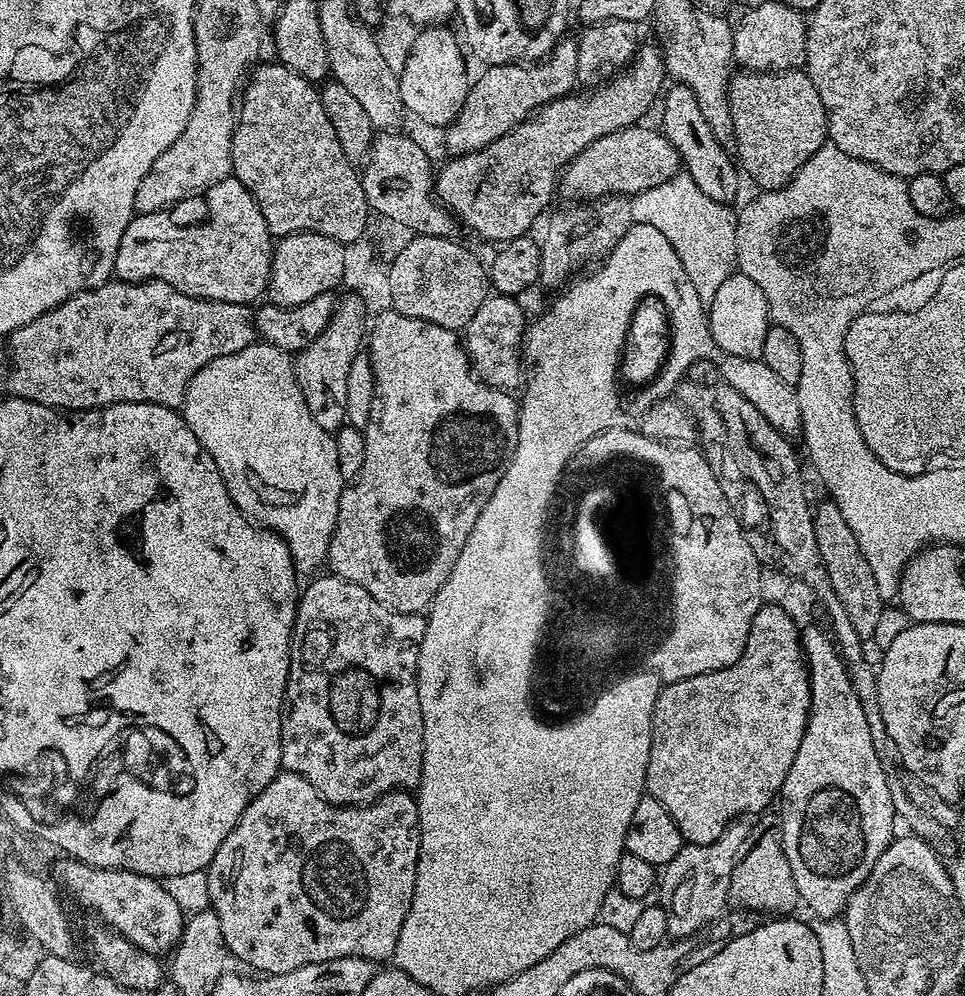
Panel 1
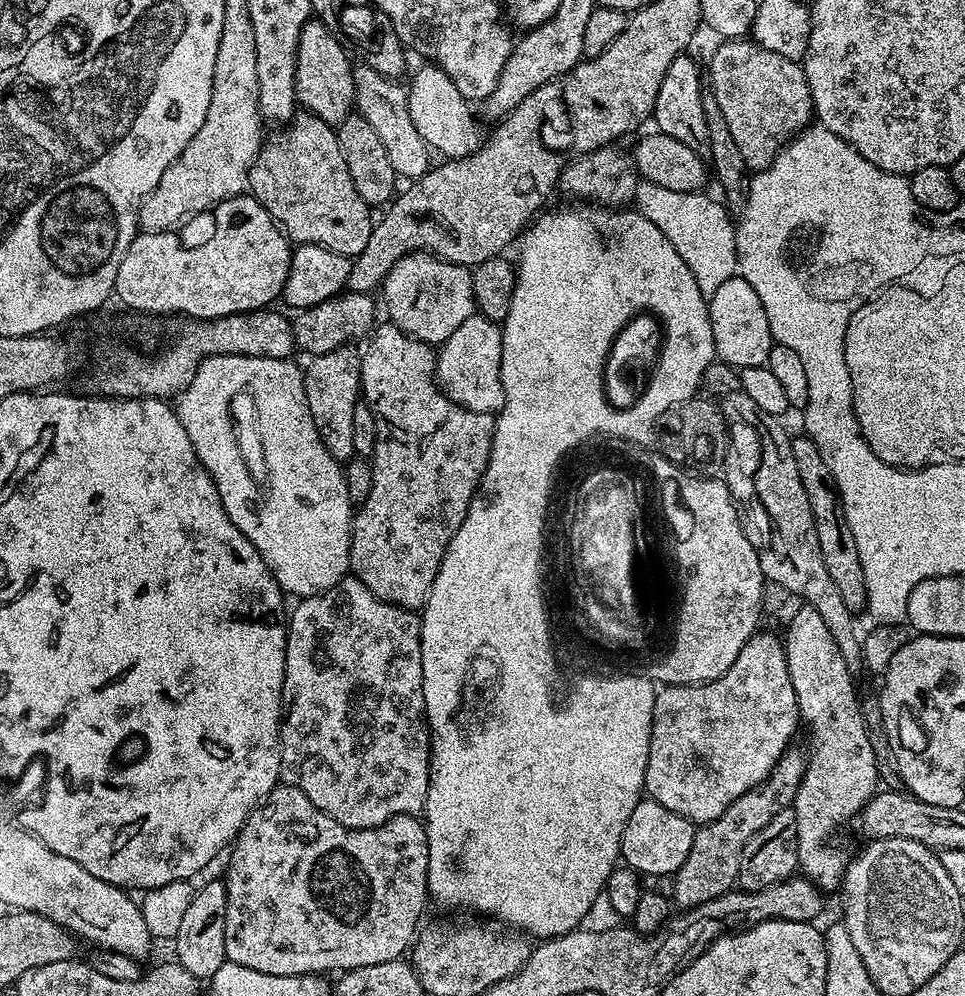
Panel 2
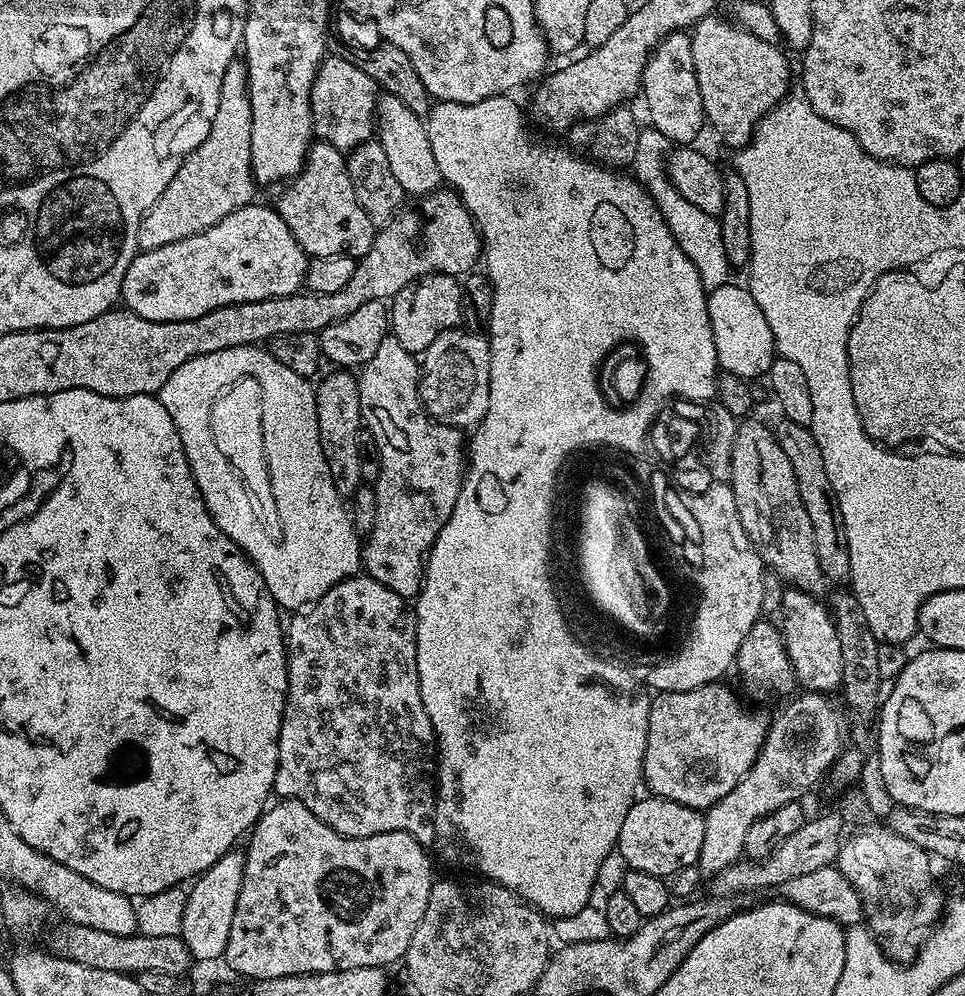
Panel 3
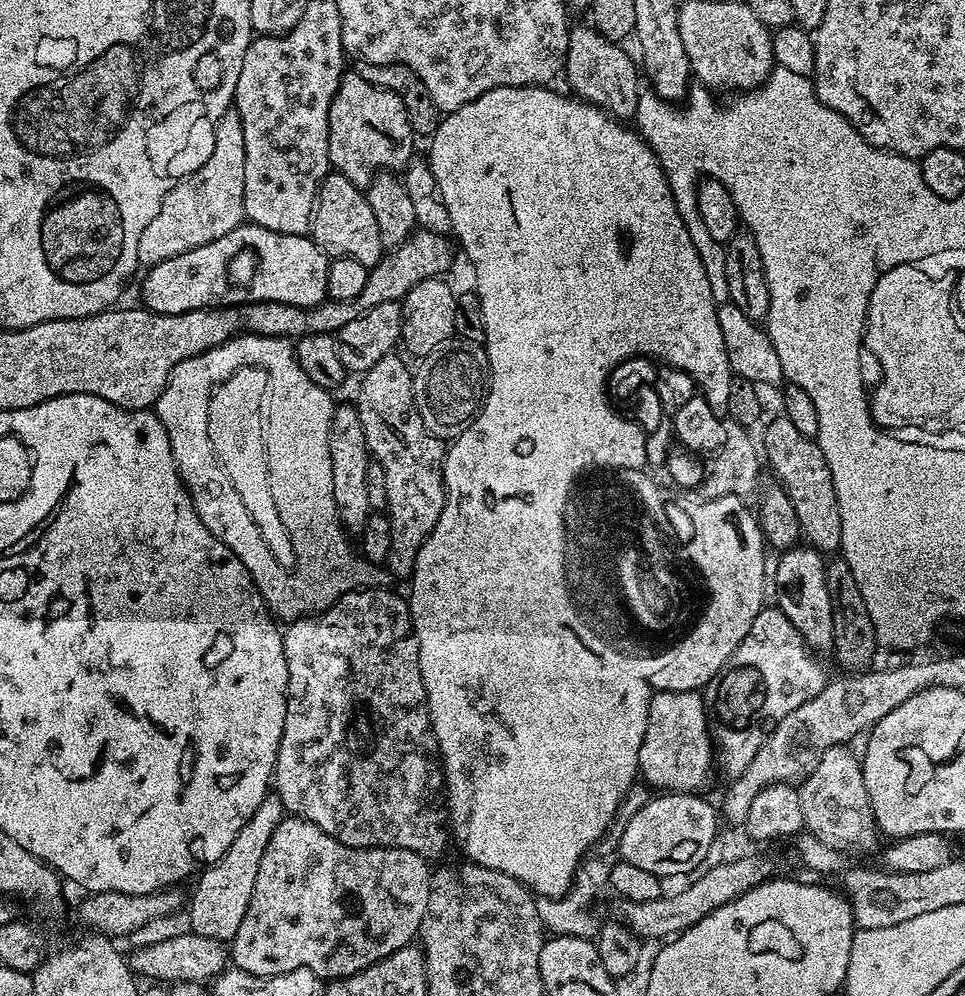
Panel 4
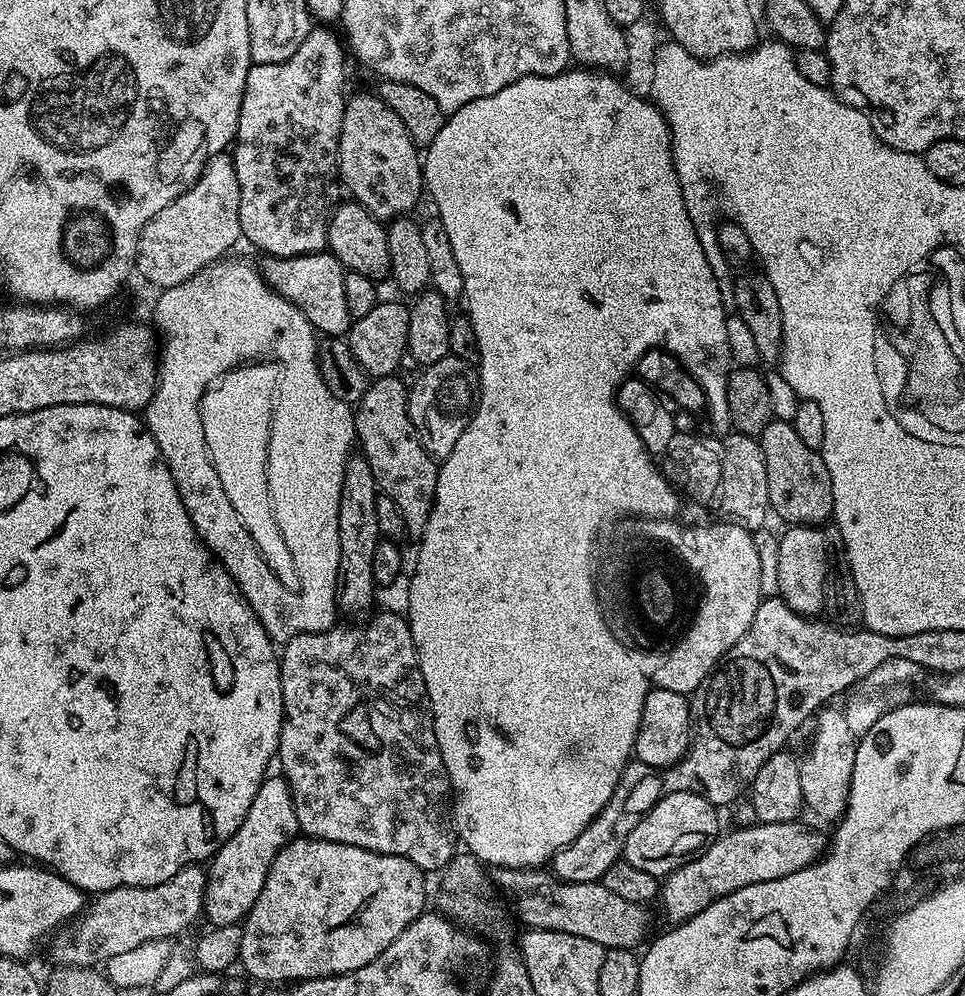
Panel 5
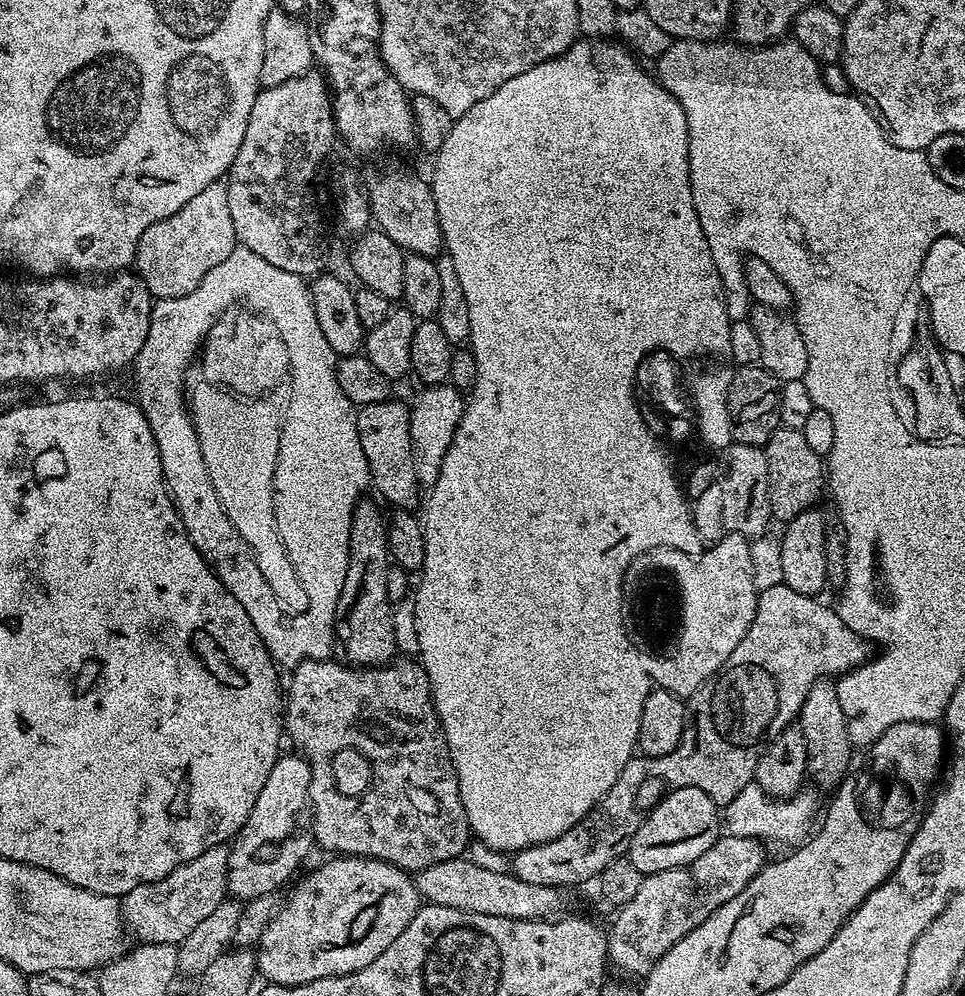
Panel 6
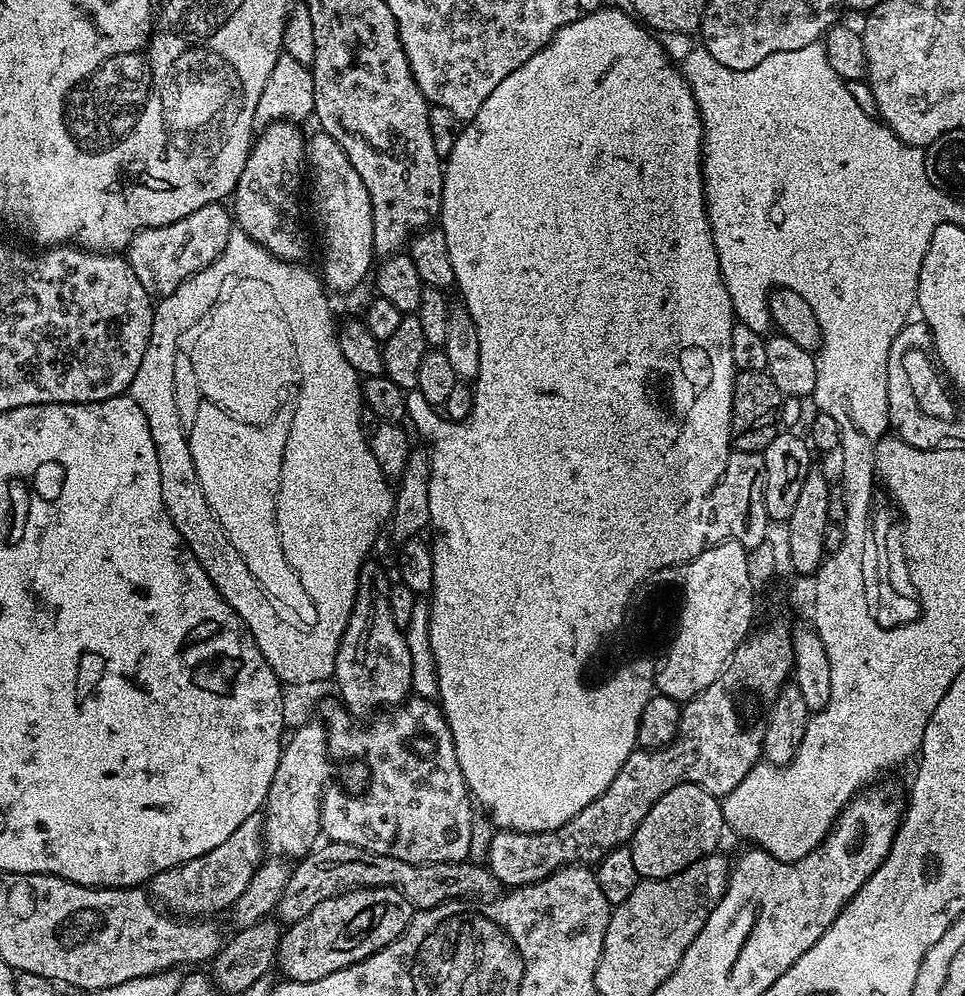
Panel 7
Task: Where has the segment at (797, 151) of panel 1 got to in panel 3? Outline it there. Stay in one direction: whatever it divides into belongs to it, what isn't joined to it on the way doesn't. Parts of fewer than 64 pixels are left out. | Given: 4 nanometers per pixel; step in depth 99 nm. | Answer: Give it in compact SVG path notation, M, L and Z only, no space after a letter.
M720 14L702 18L690 32L694 50L694 74L698 74L698 90L702 94L704 119L716 127L716 132L732 147L739 150L747 146L756 132L756 125L775 104L789 95L791 84L794 84L794 72L788 69L788 60L780 53L781 49L756 38L754 34L741 28L731 19L723 20Z

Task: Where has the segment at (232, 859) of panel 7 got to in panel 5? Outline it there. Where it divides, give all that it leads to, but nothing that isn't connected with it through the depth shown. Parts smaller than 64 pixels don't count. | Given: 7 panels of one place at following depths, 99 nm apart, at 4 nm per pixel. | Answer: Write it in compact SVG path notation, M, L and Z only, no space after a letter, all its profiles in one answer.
M193 866L178 870L174 878L162 882L158 886L145 888L115 888L109 892L99 893L96 900L87 905L75 920L63 925L51 937L48 952L52 955L52 964L59 967L96 968L107 965L110 958L118 958L118 954L127 954L134 946L142 946L142 942L155 940L172 940L179 932L184 932L196 919L201 919L204 910L204 895L208 885L208 873L203 867Z

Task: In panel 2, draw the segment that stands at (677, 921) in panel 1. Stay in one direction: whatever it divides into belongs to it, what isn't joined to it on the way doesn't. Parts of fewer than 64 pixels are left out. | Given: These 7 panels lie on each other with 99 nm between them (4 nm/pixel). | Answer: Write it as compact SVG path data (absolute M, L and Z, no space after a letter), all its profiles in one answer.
M796 746L789 747L784 757L774 766L774 770L754 791L742 794L742 798L730 802L724 813L709 824L697 827L694 846L690 846L686 862L682 862L671 881L671 899L677 905L680 903L681 909L696 908L702 902L710 902L737 887L746 842L750 842L750 838L754 838L754 834L758 834L758 830L762 830L762 826L766 826L766 822L770 822L770 818L774 818L778 810L786 810L796 801L798 786L804 777L805 763L805 753L799 752Z

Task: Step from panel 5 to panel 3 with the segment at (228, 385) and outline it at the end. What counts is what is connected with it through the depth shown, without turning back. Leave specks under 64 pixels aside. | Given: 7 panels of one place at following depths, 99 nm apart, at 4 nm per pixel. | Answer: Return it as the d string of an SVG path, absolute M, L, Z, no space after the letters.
M251 378L236 380L220 396L217 396L210 414L210 426L212 427L212 437L218 446L218 450L222 450L226 462L240 477L240 483L243 484L248 495L250 510L254 510L254 518L258 518L258 522L266 535L279 538L283 536L284 531L280 521L278 502L274 502L274 489L268 473L263 437L260 435L259 415L255 411L251 411L248 416L242 417L241 420L238 418L238 411L242 408L242 404L238 400L251 402L259 390L260 384L257 380Z

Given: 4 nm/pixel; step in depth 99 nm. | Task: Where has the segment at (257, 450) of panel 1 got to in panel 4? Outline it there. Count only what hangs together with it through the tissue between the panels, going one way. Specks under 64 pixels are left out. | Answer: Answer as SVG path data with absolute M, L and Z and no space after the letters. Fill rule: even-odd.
M241 334L237 339L240 344L228 340L218 346L220 352L202 353L204 360L194 356L186 358L188 364L178 362L154 411L170 438L176 472L192 499L198 518L202 518L202 526L206 526L218 542L234 550L273 616L291 622L301 616L324 612L338 598L359 589L362 584L356 573L357 553L353 545L352 548L348 545L349 537L334 506L334 477L330 474L328 445L333 393L310 382L310 378L302 378L304 371L294 366L295 360L290 360L294 350L280 352L281 337L259 336L256 340L246 340ZM276 362L284 366L284 386L278 390L278 386L274 386L276 382L266 382L266 396L272 403L272 473L268 477L276 480L274 502L280 500L278 514L282 514L282 522L296 551L296 563L289 572L273 558L266 542L262 542L258 526L254 526L254 518L250 518L250 510L242 506L238 490L234 490L230 478L220 468L208 440L208 403L213 392L240 368L255 368L266 378L274 378L272 364Z

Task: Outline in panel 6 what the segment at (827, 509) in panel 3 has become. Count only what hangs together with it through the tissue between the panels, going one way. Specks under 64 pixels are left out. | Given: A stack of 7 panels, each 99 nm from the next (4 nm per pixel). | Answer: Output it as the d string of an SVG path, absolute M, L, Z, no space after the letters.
M776 428L763 449L768 467L768 507L773 517L777 516L781 522L790 521L807 508L813 507L820 495L825 495L825 461L818 454L814 454L814 450L810 450L803 431Z

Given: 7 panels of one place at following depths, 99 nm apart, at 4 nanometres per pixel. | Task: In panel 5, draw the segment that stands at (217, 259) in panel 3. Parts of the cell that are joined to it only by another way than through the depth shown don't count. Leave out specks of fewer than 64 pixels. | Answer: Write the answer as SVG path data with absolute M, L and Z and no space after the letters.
M325 250L305 256L268 256L265 261L263 281L279 296L298 306L317 333L328 338L340 338L347 333L354 318L346 306L346 269L338 257Z

